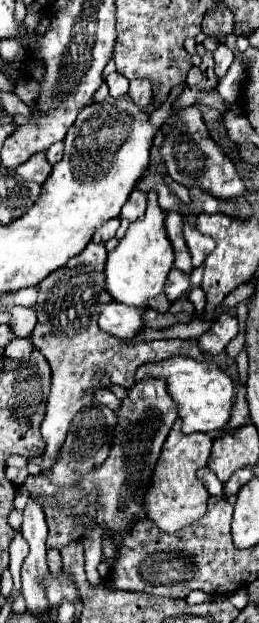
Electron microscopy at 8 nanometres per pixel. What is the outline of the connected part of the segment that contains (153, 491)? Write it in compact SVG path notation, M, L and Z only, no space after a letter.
M179 418L175 420L161 450L161 456L157 460L157 466L153 470L153 478L143 502L143 510L147 518L155 522L155 526L163 534L177 532L183 526L197 522L205 514L209 492L205 490L203 482L197 478L197 470L207 464L212 446L213 439L207 433L183 434L181 420Z

